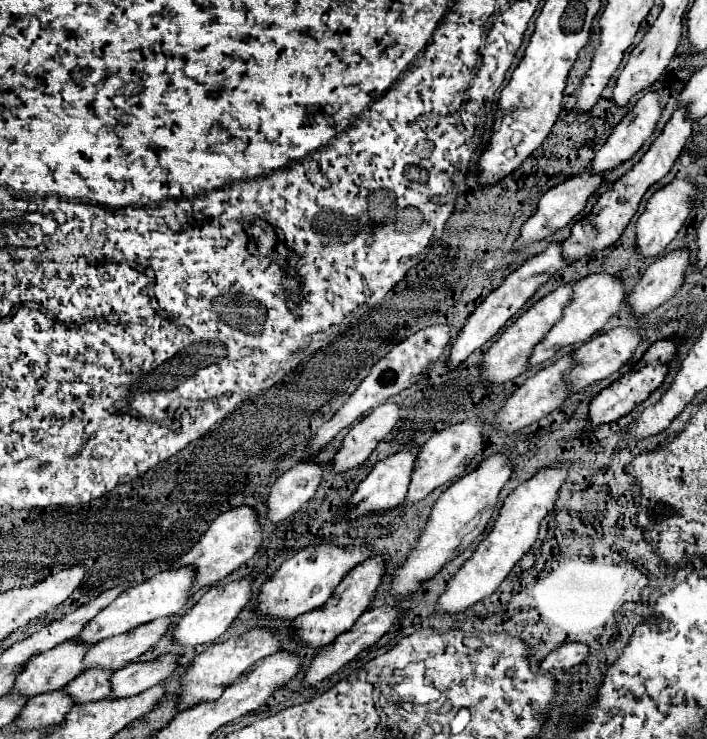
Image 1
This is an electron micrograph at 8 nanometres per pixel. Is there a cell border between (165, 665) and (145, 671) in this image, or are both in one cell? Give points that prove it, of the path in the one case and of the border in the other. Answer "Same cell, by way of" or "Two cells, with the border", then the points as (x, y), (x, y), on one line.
Same cell, by way of (155, 667)

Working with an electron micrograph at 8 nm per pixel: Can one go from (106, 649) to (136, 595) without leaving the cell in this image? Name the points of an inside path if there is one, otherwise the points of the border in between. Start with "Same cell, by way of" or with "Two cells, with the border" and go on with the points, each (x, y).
Two cells, with the border (88, 647), (94, 646), (105, 638), (124, 634), (141, 624), (154, 622), (157, 618), (175, 618)

